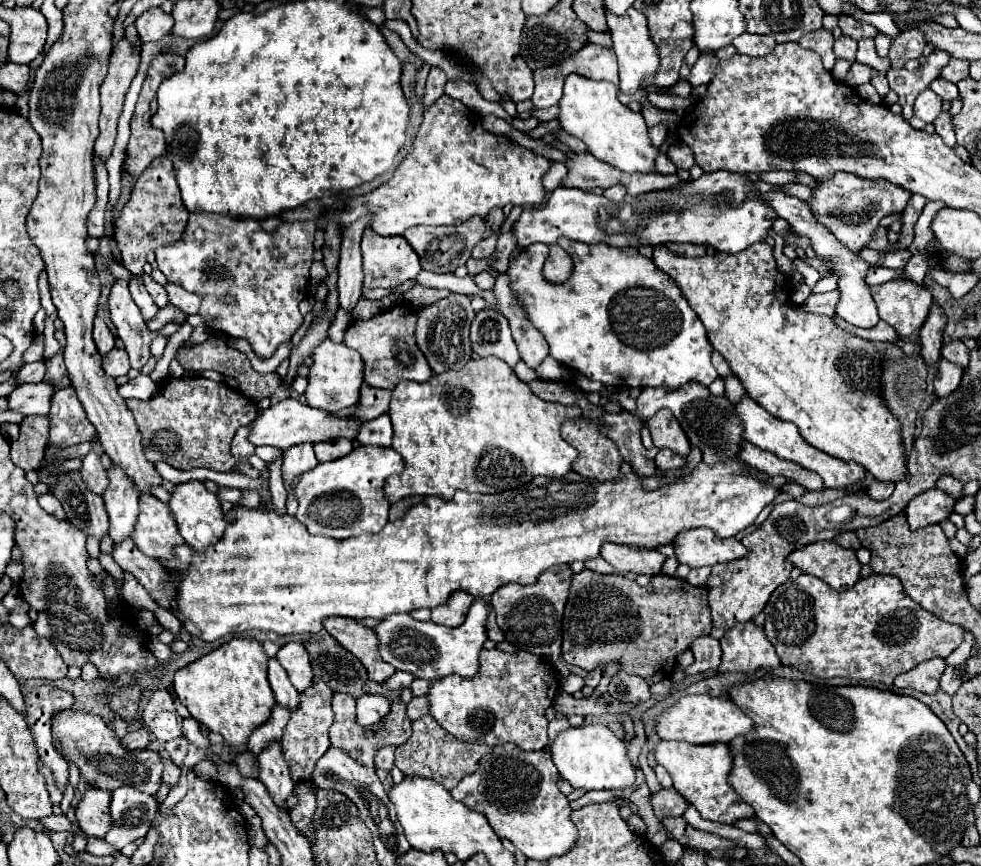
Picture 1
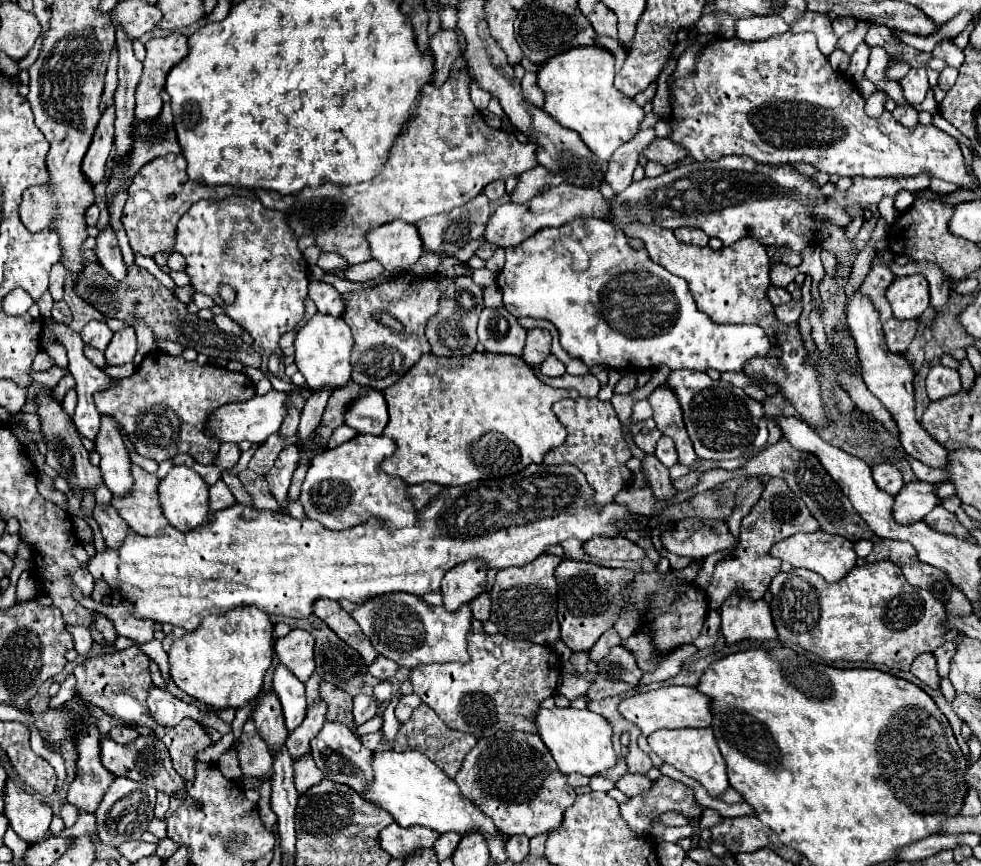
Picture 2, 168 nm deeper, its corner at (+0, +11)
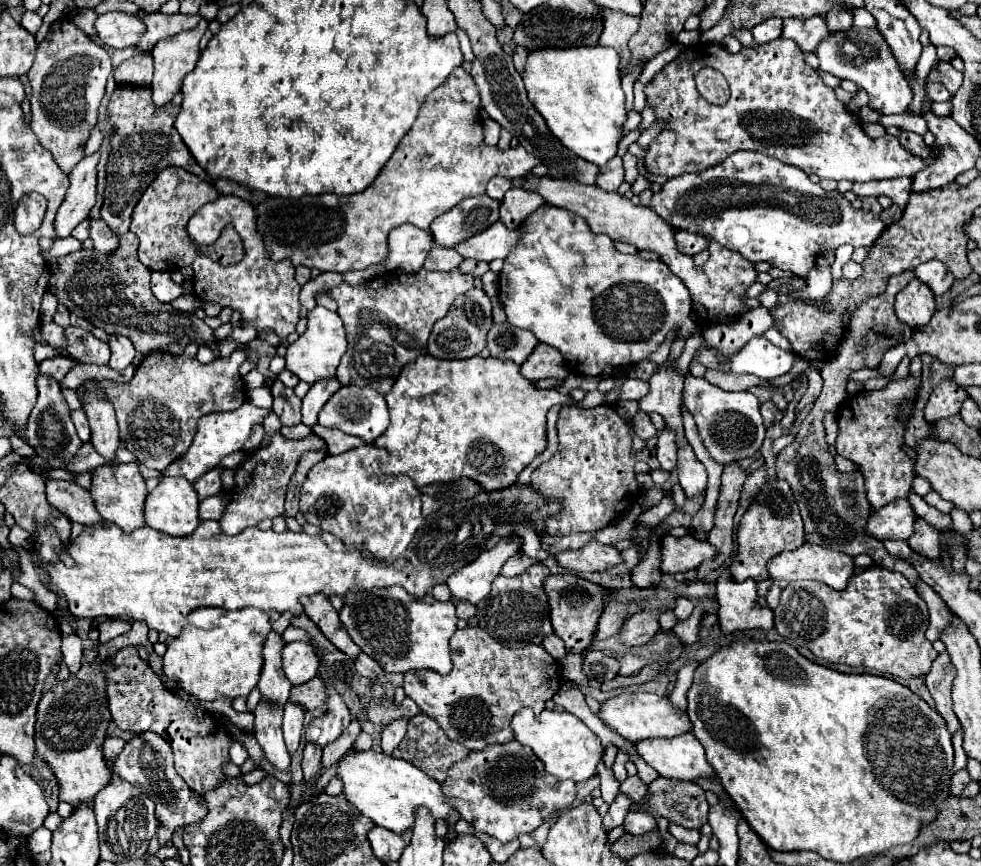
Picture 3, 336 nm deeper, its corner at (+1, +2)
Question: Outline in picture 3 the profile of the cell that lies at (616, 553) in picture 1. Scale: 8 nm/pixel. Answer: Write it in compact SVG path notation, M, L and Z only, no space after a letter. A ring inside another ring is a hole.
M590 541L578 551L562 551L556 555L556 559L564 569L572 569L576 573L606 571L624 561L622 553L616 547L598 545L598 541Z

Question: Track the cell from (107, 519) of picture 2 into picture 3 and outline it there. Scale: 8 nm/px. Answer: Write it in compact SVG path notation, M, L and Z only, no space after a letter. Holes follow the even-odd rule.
M52 479L48 481L48 503L64 513L70 521L82 525L98 525L104 523L102 515L96 511L92 495L76 483Z

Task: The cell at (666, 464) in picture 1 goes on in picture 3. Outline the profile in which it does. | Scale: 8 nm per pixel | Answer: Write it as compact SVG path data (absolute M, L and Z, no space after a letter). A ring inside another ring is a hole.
M660 431L658 443L656 443L656 457L662 465L664 471L674 471L676 467L676 443L674 443L674 433L670 431Z

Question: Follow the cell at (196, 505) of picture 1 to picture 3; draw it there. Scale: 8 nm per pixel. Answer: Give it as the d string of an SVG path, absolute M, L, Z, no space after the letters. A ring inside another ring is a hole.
M164 477L160 479L160 485L148 493L146 497L146 507L144 507L144 517L146 517L146 525L168 533L168 535L176 535L176 537L186 537L192 535L192 531L196 531L196 527L200 525L200 517L198 517L198 493L194 491L192 483L184 477Z

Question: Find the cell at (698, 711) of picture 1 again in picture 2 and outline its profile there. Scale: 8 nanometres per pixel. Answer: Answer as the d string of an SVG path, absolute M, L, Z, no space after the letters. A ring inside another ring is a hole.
M663 686L649 692L639 692L635 696L623 698L619 704L619 714L635 724L645 736L661 728L705 728L711 724L709 698L691 686Z

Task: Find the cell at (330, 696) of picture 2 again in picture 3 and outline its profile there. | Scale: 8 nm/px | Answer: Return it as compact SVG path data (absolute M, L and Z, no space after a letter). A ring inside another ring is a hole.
M314 677L304 685L292 687L290 699L300 703L312 717L322 717L328 711L328 695L320 677Z

